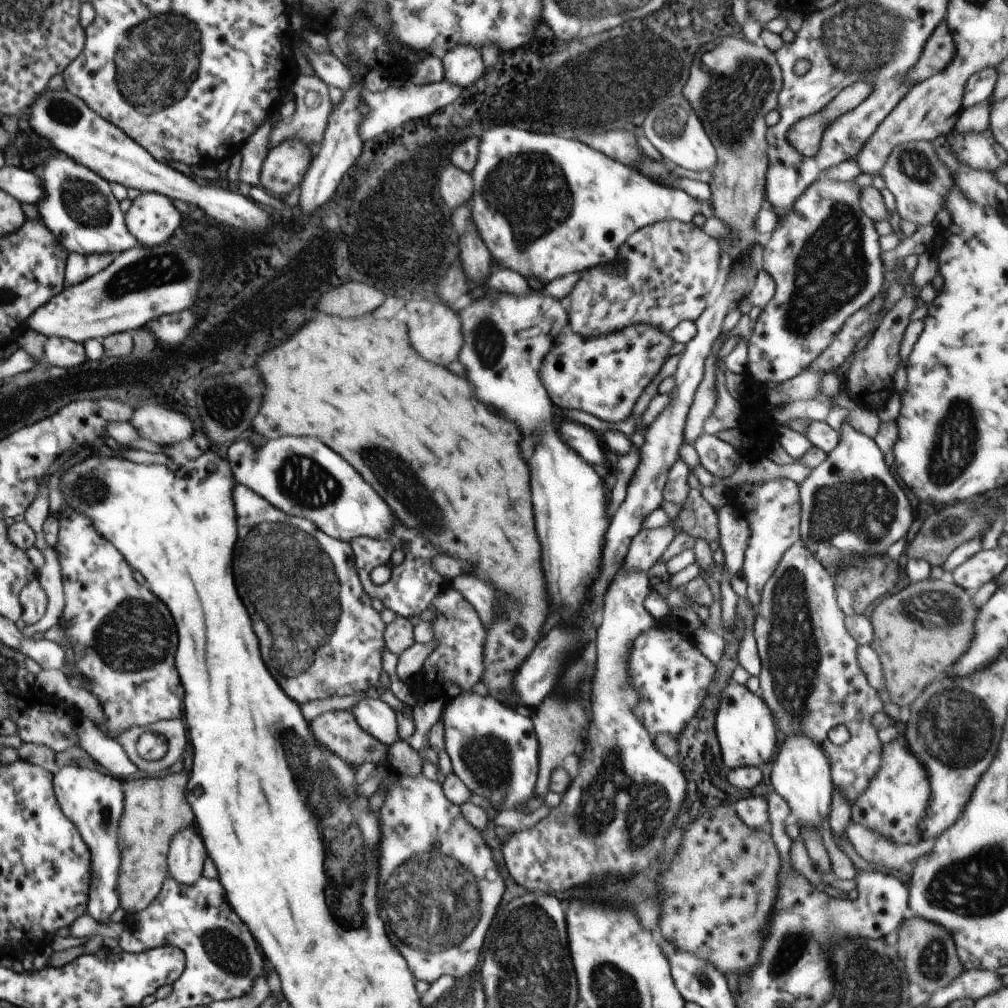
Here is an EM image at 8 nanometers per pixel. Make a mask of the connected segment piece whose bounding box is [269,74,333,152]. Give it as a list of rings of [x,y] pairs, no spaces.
[[[299,74],[294,80],[290,92],[293,93],[293,99],[296,103],[296,112],[288,122],[276,122],[270,131],[269,146],[270,149],[279,145],[283,137],[290,139],[300,139],[312,151],[317,151],[323,139],[333,104],[328,97],[328,85],[316,74],[302,75]]]

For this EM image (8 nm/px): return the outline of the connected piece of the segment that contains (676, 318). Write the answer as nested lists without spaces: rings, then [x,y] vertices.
[[[676,219],[655,222],[633,232],[618,248],[617,260],[623,271],[617,273],[600,265],[579,273],[579,279],[565,303],[569,313],[568,326],[575,333],[585,337],[605,335],[628,325],[646,323],[669,333],[682,321],[696,322],[706,308],[706,296],[720,270],[721,244],[718,239],[708,236],[692,221],[685,223]]]

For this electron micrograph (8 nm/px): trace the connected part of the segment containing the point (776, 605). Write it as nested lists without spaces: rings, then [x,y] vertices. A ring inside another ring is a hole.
[[[802,543],[793,544],[784,553],[774,574],[764,585],[754,617],[753,633],[761,658],[758,680],[762,698],[776,716],[780,732],[805,734],[823,748],[831,766],[834,787],[853,805],[881,763],[883,744],[878,739],[878,730],[872,726],[870,719],[876,712],[883,710],[883,703],[877,690],[867,681],[858,666],[856,651],[859,644],[846,628],[846,616],[837,603],[833,576]],[[838,724],[846,726],[850,739],[844,744],[834,745],[828,739],[828,730]]]

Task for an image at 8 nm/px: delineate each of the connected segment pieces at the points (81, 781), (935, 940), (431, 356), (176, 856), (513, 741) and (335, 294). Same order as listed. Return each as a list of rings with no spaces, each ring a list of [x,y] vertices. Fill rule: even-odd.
[[[64,767],[53,773],[53,789],[58,799],[58,804],[76,825],[82,840],[90,849],[91,854],[91,881],[87,900],[87,913],[91,914],[98,922],[110,924],[107,922],[110,915],[120,906],[119,892],[116,888],[119,886],[119,870],[121,865],[121,850],[119,849],[119,822],[123,815],[124,808],[124,789],[123,783],[112,775],[103,774],[96,769],[86,767]]]
[[[909,914],[899,932],[896,946],[909,982],[920,986],[921,990],[931,996],[941,988],[950,985],[964,971],[949,932],[927,920]]]
[[[428,300],[408,302],[406,310],[408,310],[408,336],[410,336],[416,352],[434,364],[448,366],[448,364],[456,362],[460,348],[464,344],[460,317],[454,314],[448,306],[442,306],[438,302],[428,302]]]
[[[195,828],[179,831],[172,839],[167,854],[169,876],[176,882],[191,887],[203,876],[206,848]]]
[[[462,691],[441,712],[444,742],[453,772],[470,789],[483,796],[496,812],[520,810],[528,814],[526,802],[534,796],[538,778],[538,740],[532,720],[506,708],[491,694],[481,696]]]
[[[352,282],[324,294],[318,302],[318,310],[340,318],[352,318],[374,312],[384,300],[386,300],[384,292],[366,284]]]

